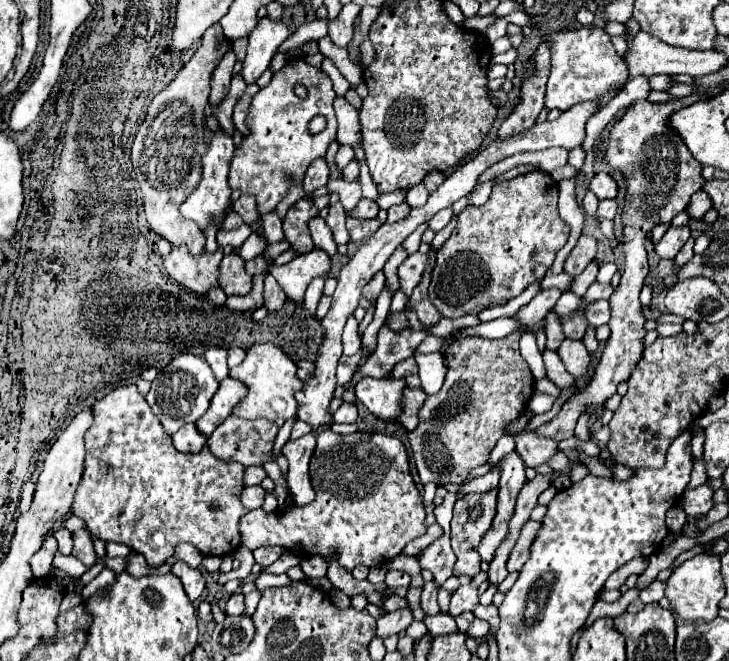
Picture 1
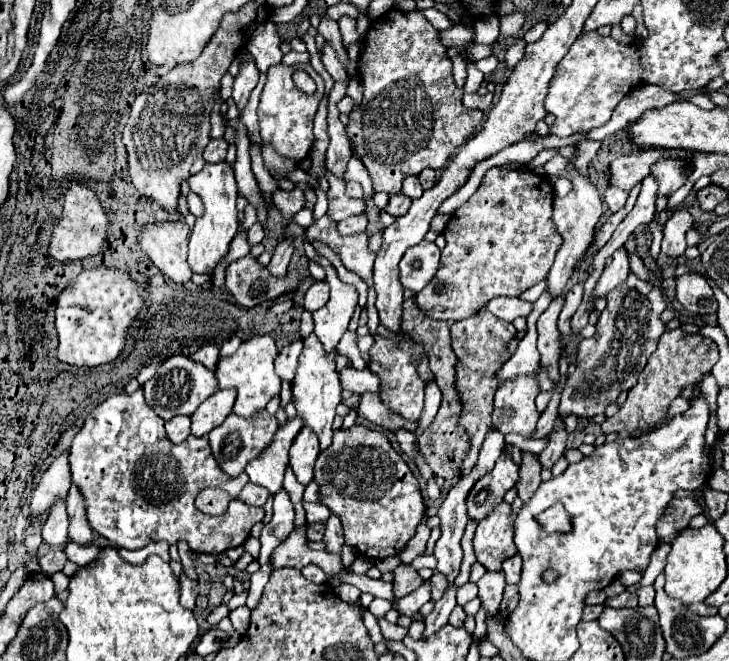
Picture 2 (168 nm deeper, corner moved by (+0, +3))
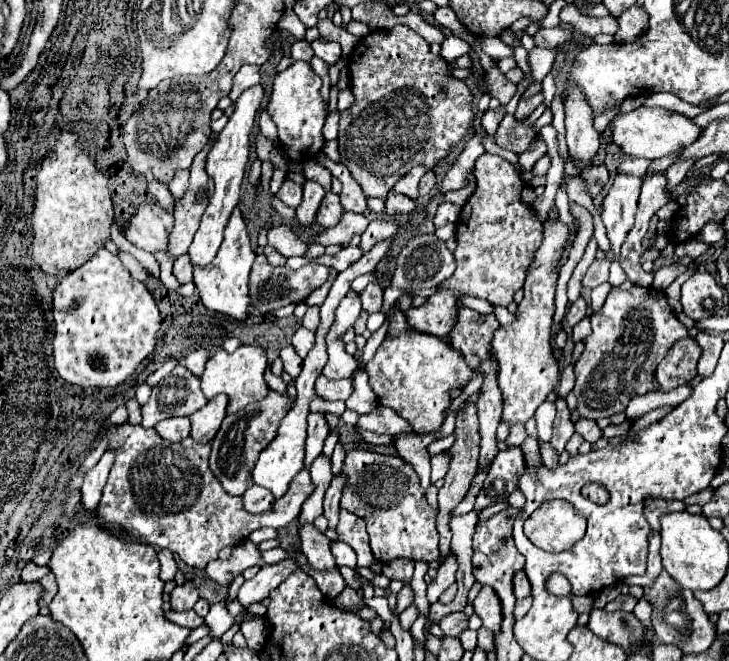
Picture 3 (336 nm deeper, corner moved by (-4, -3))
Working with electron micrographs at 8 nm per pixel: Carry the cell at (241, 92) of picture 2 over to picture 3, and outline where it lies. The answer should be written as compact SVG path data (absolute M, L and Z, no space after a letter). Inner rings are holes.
M256 84L256 86L242 92L242 96L234 102L234 106L236 106L234 114L230 116L224 130L218 134L218 140L212 146L210 154L208 154L206 172L208 172L210 178L214 178L214 194L210 196L208 208L202 216L202 222L200 222L196 236L194 236L194 242L188 248L192 264L198 264L198 266L208 264L220 248L224 224L228 222L228 216L230 216L232 208L238 204L238 198L240 198L240 184L242 184L244 168L248 164L248 154L250 154L250 134L252 134L252 126L254 126L254 118L258 114L258 108L262 104L262 96L264 96L264 90L262 90L260 84Z

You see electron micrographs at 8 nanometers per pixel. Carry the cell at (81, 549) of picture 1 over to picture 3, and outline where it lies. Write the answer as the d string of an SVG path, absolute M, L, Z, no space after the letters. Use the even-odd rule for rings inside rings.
M106 450L104 456L100 458L100 462L84 476L84 484L82 484L82 506L84 506L84 510L88 510L88 512L96 510L100 496L102 496L102 488L104 488L106 478L108 478L108 472L112 468L112 462L114 462L114 456L112 456L112 452Z

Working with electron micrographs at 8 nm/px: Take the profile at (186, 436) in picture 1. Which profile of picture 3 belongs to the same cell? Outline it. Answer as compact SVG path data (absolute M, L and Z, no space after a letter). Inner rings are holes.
M168 418L156 424L156 432L168 442L180 442L190 436L190 420L188 418Z

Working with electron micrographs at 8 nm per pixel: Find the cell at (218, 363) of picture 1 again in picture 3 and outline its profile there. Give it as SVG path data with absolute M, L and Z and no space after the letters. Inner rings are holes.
M196 350L196 352L190 352L186 358L184 358L184 366L188 370L192 370L196 376L200 376L206 368L206 362L208 362L210 354L206 350Z

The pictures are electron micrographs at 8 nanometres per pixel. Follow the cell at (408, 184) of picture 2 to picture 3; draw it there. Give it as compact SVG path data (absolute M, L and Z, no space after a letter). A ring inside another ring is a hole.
M412 168L412 172L408 172L408 176L404 176L404 178L400 178L400 180L396 182L394 192L404 194L404 196L416 200L416 198L418 198L418 182L420 182L420 178L422 178L424 174L426 174L424 168Z

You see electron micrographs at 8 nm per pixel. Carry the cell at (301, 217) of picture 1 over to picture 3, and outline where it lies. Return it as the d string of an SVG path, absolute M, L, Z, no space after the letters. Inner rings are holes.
M286 180L286 182L282 184L282 188L278 190L276 198L278 198L280 202L292 206L292 208L298 208L300 202L302 202L302 186L298 186L298 184Z

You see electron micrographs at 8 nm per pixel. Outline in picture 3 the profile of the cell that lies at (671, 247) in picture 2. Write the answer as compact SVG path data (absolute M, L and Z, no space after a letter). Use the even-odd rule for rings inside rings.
M692 238L692 240L682 242L682 244L678 244L678 246L676 246L676 256L678 256L678 258L682 258L682 256L698 258L700 254L704 254L704 252L706 252L706 248L708 248L708 246L706 246L704 242L700 242L700 240Z

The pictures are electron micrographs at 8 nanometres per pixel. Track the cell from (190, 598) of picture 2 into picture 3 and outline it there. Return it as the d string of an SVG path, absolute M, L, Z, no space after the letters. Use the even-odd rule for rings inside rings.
M184 610L184 612L166 612L166 616L168 616L168 620L172 620L172 622L176 622L176 624L180 624L180 626L186 626L186 628L196 628L196 626L200 626L204 620L194 612L194 610Z

